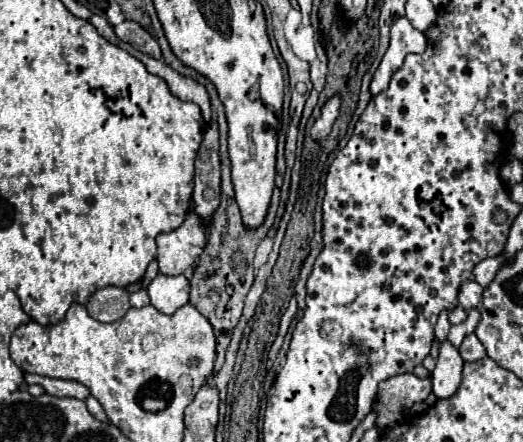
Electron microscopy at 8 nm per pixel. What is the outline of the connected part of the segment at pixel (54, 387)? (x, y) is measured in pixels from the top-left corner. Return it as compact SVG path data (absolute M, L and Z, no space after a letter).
M25 373L25 385L41 385L49 395L53 397L75 397L85 401L89 397L89 389L77 381L65 381L65 379L51 379L51 377L41 377L41 375L31 375Z

